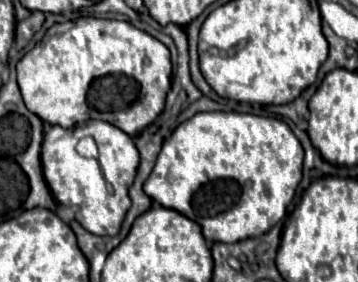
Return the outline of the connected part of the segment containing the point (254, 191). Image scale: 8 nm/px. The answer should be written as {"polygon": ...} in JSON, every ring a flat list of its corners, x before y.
{"polygon":[[200,112,182,122,164,142,144,192,164,208,198,222,206,240,240,242,266,234,286,214,286,206,292,202,302,178,302,160,304,150,282,120,238,112]]}

